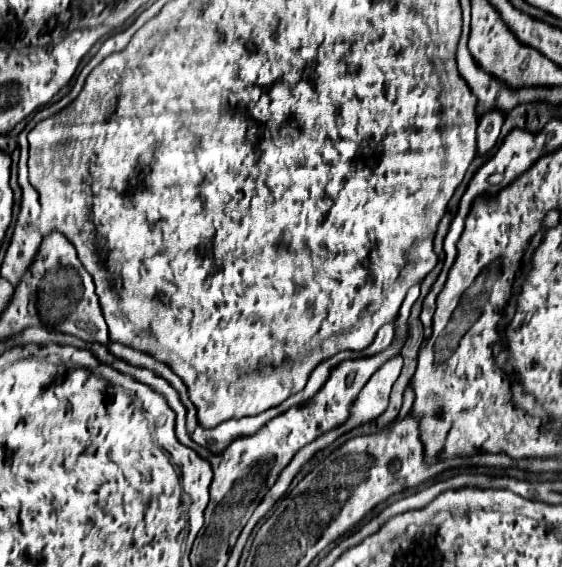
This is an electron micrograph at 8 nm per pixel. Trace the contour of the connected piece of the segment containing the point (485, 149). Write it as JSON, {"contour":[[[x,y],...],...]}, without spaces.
{"contour":[[[489,111],[479,119],[479,127],[477,127],[477,153],[479,155],[487,155],[493,149],[501,133],[501,125],[503,125],[503,115],[499,111]]]}

